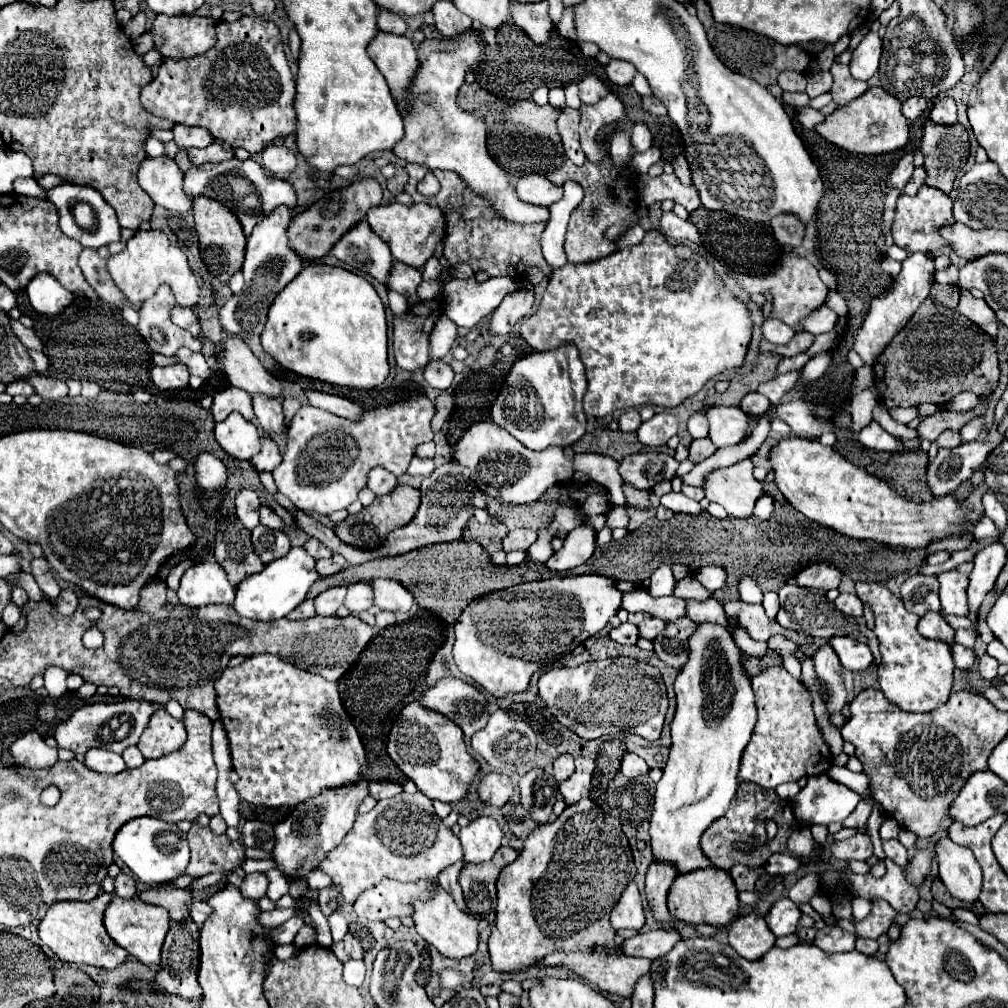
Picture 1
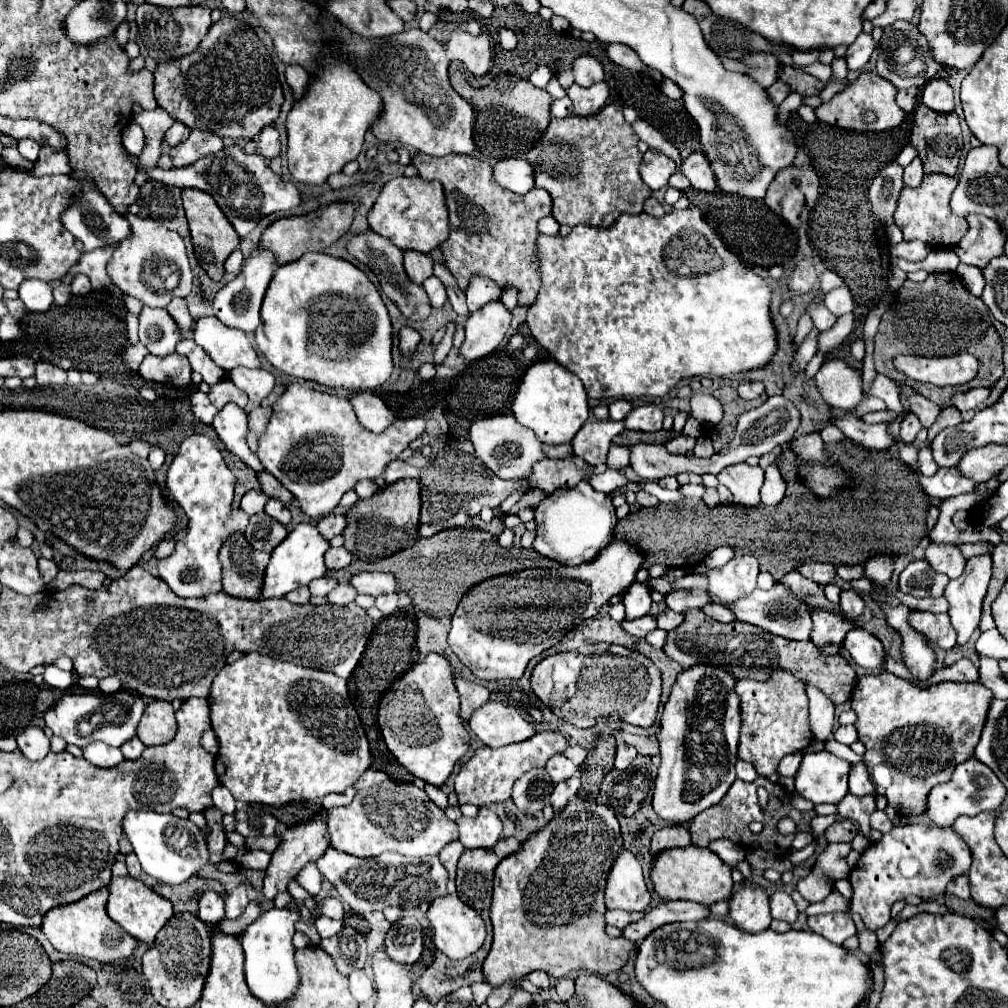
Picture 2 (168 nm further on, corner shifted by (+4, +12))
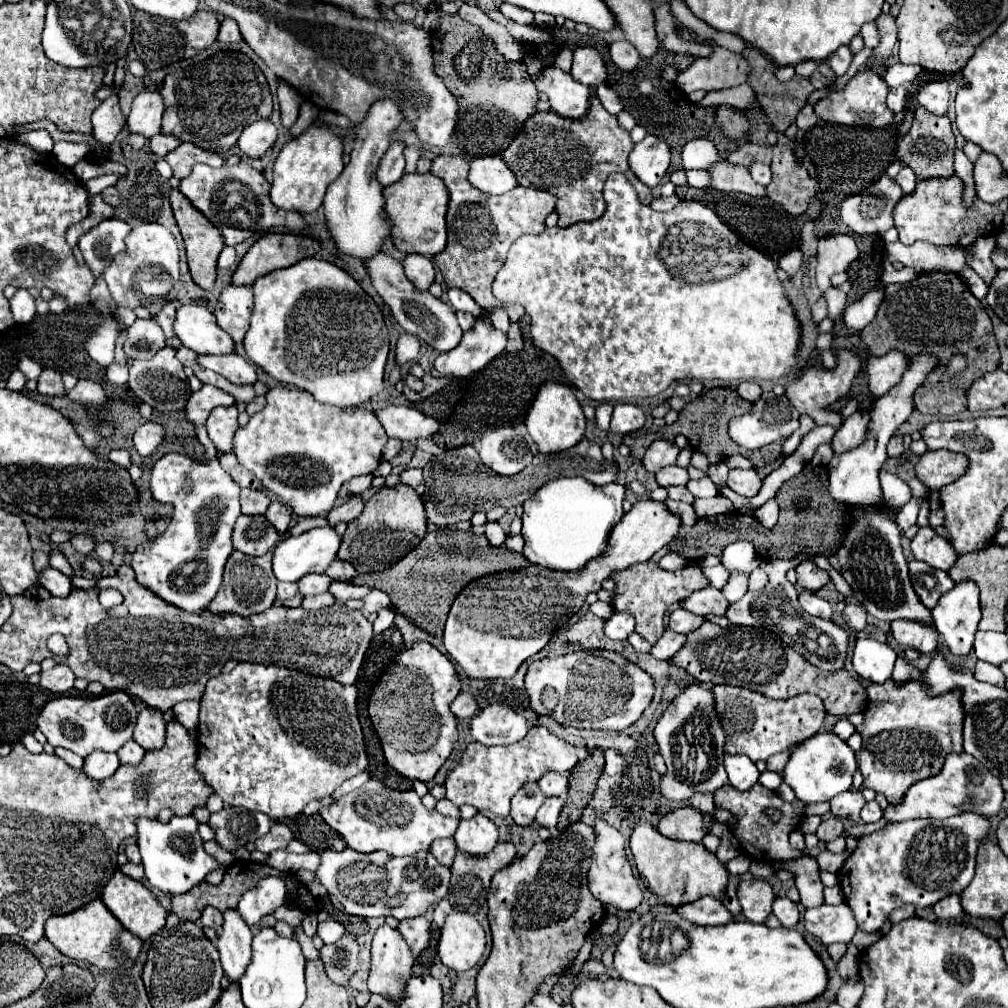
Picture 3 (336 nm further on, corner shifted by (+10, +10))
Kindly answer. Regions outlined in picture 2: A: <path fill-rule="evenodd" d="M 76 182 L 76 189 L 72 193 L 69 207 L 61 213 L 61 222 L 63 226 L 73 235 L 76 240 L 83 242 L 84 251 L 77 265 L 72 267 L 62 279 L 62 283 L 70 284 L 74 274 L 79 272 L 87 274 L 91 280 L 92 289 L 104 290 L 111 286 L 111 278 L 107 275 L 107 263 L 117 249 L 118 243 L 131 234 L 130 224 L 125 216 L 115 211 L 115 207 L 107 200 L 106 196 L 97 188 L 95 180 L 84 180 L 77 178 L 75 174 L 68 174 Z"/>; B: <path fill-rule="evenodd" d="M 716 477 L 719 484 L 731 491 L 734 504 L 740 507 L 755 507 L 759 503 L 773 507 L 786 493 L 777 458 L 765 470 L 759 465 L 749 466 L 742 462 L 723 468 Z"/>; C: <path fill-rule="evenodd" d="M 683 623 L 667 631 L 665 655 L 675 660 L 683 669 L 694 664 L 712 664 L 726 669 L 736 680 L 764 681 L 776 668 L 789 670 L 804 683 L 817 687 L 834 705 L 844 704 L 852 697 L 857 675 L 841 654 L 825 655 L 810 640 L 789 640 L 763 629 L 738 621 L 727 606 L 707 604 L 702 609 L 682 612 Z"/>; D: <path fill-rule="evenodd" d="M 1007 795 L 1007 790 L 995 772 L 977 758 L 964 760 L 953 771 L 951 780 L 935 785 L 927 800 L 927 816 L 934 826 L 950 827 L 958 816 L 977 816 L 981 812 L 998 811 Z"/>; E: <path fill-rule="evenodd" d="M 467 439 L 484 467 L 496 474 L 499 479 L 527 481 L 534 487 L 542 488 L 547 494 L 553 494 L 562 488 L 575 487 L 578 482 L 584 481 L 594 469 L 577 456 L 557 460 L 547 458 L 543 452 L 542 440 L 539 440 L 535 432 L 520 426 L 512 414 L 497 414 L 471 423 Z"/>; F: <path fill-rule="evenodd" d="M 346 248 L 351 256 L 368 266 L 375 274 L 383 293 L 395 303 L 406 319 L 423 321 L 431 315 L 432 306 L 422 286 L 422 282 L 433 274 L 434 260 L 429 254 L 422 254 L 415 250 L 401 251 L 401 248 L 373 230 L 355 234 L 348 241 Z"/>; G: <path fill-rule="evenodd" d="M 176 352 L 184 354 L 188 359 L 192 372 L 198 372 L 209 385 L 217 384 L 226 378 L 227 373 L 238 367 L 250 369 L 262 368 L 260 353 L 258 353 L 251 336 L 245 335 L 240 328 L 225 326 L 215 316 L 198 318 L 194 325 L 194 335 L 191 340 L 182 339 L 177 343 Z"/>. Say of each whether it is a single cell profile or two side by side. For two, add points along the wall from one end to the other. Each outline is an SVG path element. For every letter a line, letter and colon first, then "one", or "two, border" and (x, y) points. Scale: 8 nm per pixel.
A: two, border (118, 242), (113, 241), (101, 247), (84, 251)
B: two, border (764, 470), (763, 481), (759, 491), (760, 502)
C: two, border (702, 609), (707, 615), (725, 623), (737, 621)
D: one
E: two, border (546, 458), (541, 459), (532, 467), (527, 480)
F: two, border (404, 251), (402, 254), (404, 272), (412, 282), (421, 285)
G: two, border (192, 338), (209, 357), (226, 374)

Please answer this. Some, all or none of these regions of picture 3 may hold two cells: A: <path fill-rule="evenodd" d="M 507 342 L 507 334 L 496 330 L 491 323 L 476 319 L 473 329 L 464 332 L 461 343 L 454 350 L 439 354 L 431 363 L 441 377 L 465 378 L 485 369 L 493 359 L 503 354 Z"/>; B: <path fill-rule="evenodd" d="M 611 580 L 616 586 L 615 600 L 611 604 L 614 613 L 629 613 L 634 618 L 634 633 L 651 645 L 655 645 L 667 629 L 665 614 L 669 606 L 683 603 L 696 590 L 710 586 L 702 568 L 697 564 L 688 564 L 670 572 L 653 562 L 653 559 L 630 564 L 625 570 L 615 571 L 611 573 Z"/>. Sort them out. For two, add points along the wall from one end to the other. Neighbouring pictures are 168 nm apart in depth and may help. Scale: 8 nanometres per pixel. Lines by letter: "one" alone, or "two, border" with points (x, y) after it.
A: one
B: one

